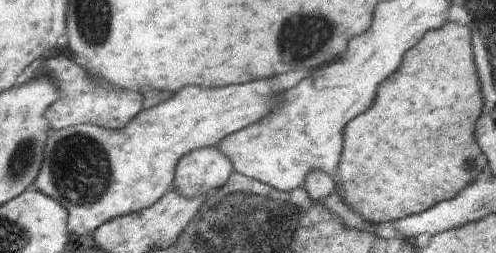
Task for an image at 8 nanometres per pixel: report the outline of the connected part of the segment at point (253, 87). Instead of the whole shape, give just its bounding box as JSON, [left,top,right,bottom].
[33,80,281,235]

